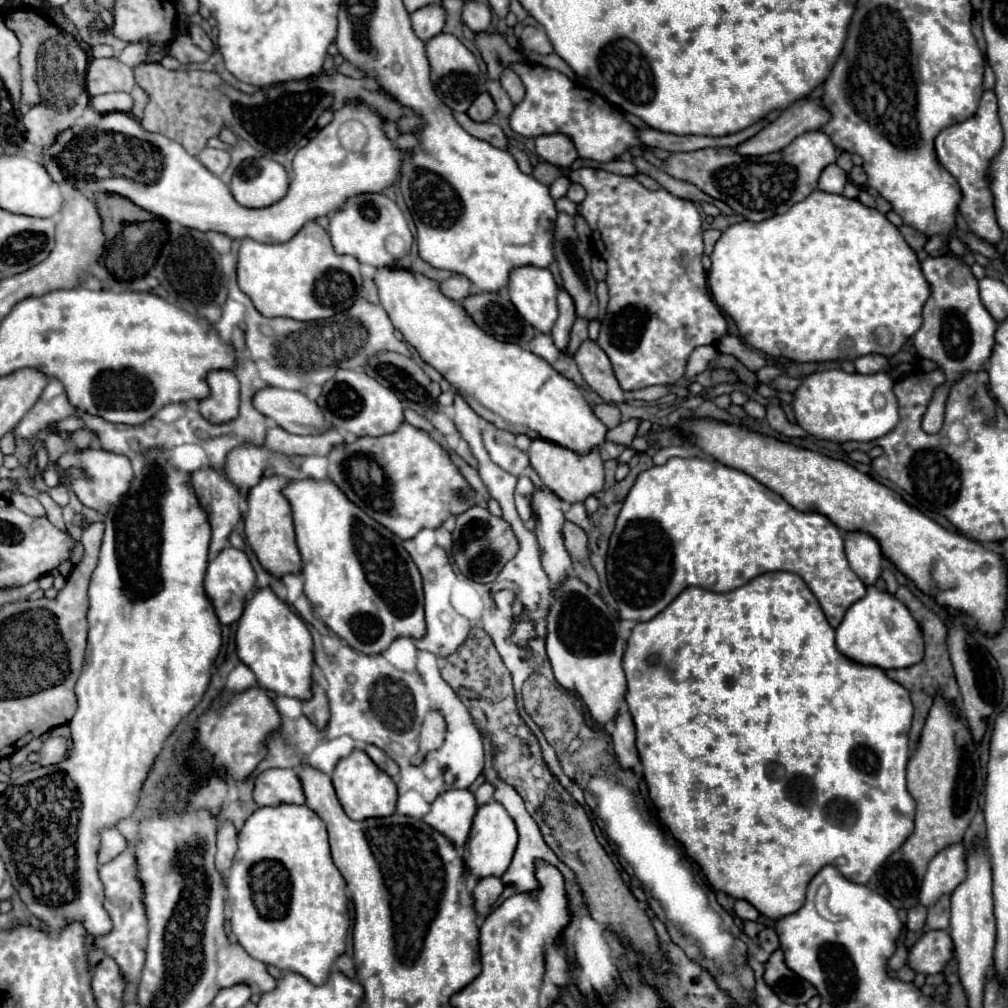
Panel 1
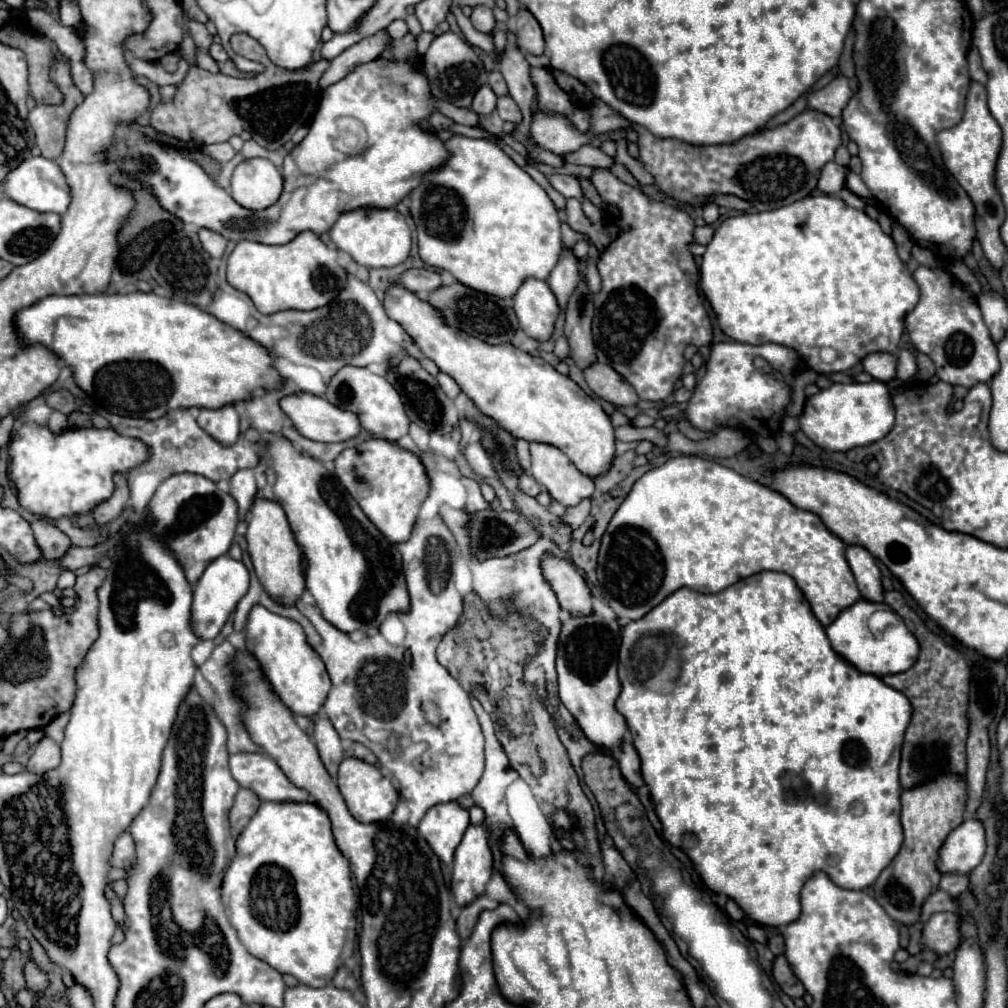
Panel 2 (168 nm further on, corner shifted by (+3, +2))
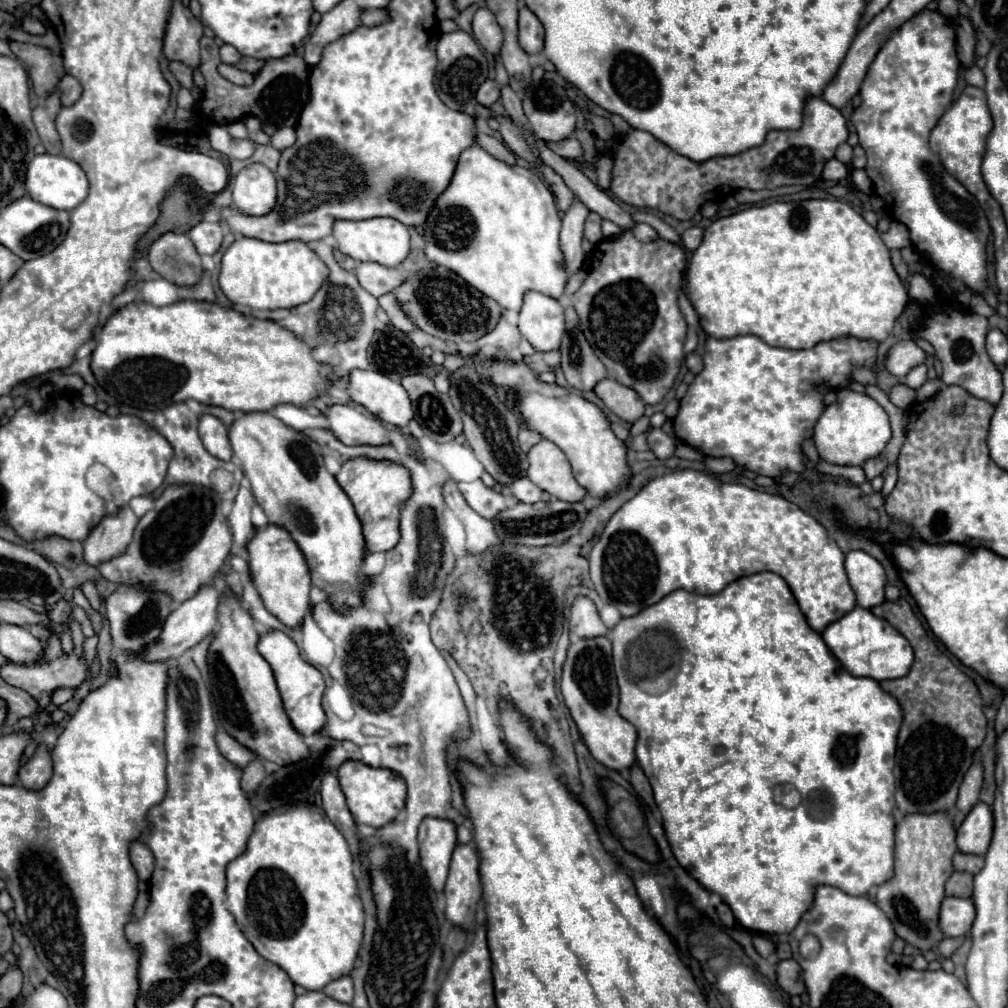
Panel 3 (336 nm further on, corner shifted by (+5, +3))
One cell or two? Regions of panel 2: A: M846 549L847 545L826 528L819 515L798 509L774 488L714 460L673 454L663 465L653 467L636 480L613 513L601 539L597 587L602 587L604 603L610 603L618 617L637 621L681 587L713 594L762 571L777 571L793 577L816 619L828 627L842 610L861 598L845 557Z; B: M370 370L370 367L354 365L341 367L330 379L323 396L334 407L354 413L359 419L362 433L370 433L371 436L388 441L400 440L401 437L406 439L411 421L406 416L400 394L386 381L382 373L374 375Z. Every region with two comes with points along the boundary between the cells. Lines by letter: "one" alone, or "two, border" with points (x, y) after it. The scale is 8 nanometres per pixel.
A: one
B: one

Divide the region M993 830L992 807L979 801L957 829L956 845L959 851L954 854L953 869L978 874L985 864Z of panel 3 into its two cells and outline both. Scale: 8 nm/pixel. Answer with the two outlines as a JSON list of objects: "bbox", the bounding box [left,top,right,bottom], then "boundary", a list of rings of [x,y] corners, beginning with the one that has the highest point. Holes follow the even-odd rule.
[{"bbox":[956,801,994,855],"boundary":[[[979,801],[957,829],[956,845],[959,852],[986,855],[994,830],[994,815],[991,805]]]},{"bbox":[953,851,985,874],"boundary":[[[956,851],[953,857],[953,869],[978,874],[985,864],[985,855],[966,854]]]}]

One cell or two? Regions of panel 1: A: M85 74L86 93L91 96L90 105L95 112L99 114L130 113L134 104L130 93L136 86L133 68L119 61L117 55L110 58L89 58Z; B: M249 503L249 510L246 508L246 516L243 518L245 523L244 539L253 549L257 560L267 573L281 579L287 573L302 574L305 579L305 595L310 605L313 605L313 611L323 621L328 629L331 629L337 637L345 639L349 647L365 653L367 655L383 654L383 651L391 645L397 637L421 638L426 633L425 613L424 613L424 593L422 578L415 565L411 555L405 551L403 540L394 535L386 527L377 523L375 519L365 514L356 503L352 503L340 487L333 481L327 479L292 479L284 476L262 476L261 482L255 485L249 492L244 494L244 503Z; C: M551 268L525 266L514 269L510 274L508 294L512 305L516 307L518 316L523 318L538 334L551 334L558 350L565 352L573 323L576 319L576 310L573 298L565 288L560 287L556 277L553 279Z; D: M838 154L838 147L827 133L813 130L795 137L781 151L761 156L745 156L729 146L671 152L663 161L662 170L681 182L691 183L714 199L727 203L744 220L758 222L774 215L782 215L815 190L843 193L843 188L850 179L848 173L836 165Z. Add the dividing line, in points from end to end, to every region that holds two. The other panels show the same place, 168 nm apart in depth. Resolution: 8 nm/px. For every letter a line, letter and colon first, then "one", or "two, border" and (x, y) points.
A: two, border (129, 94), (126, 91), (112, 91), (102, 95), (97, 94), (91, 98)
B: two, border (290, 478), (281, 492), (291, 509), (294, 538), (301, 558), (300, 573)
C: two, border (559, 285), (556, 294), (557, 316), (550, 333)
D: two, border (835, 163), (829, 164), (820, 173), (817, 179), (818, 189)

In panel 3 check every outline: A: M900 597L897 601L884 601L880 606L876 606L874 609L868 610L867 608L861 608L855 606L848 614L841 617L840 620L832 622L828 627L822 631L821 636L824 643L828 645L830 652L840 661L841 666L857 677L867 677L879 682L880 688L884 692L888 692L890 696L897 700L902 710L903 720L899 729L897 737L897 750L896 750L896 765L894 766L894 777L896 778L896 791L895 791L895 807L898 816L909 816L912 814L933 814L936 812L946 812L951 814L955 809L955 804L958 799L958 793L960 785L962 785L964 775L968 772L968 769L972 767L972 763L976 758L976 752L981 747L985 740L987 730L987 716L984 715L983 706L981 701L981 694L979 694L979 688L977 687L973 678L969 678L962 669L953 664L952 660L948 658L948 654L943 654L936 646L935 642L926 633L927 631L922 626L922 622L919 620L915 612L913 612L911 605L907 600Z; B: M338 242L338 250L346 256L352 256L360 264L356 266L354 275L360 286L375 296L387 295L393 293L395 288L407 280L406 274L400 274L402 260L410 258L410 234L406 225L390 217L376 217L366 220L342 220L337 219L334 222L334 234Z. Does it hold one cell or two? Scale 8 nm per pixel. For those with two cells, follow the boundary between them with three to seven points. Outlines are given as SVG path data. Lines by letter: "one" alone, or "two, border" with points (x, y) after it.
A: two, border (870, 611), (892, 626), (908, 642), (913, 652), (911, 666), (904, 675), (879, 682)
B: two, border (360, 262), (375, 261), (387, 267), (399, 268)

